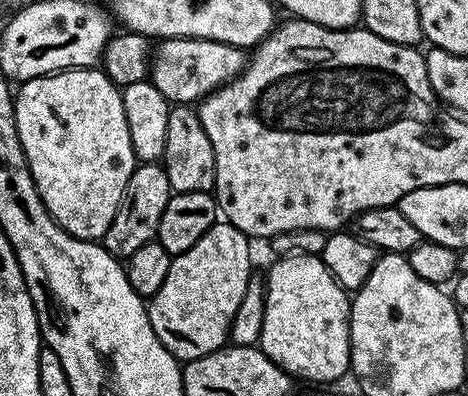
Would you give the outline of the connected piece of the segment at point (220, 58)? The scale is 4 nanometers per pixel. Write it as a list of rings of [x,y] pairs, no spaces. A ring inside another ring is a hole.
[[[167,37],[158,45],[161,46],[158,49],[156,46],[151,53],[148,80],[152,81],[155,87],[159,87],[159,91],[163,91],[168,101],[179,105],[192,106],[200,102],[224,85],[226,81],[238,77],[247,64],[246,50],[236,49],[233,45],[218,41],[200,41],[197,37]]]

